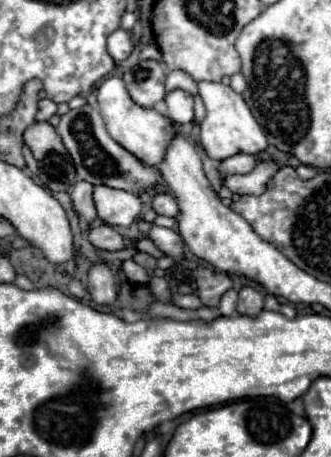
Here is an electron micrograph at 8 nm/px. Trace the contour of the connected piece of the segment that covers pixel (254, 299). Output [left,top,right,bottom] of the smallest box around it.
[238,287,264,317]

